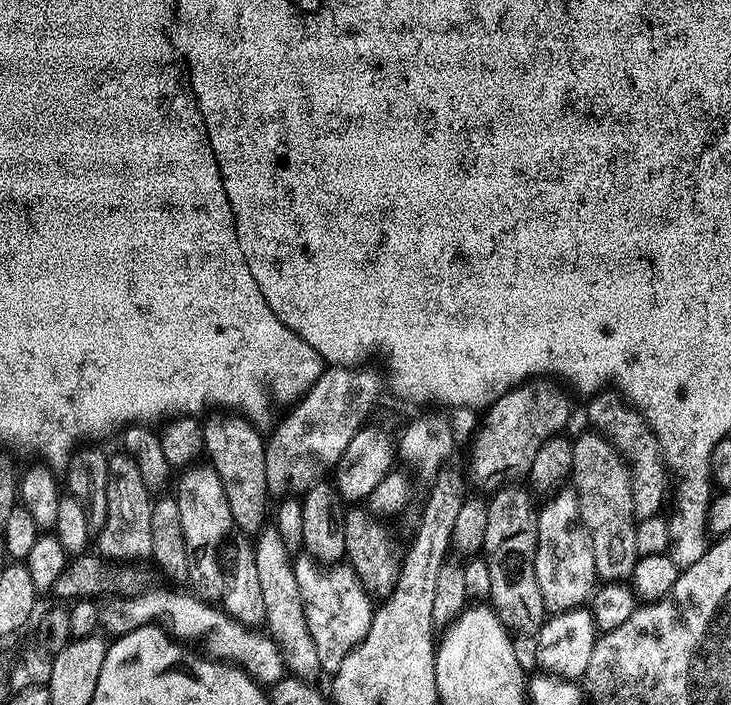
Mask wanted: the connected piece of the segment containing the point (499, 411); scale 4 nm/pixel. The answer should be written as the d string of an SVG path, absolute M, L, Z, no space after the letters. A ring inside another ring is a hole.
M533 378L517 388L511 388L488 405L483 413L484 421L468 452L466 480L471 487L473 484L486 494L492 494L505 487L506 482L520 482L527 477L542 444L563 433L568 424L568 400L559 390L555 383L547 379Z

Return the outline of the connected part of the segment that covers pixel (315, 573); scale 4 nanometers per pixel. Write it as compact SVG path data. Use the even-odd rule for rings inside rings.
M307 554L297 555L294 563L306 610L306 626L310 626L310 638L314 638L314 647L318 649L318 662L325 673L335 674L346 654L358 647L370 630L373 597L360 585L356 571L347 563L321 566Z

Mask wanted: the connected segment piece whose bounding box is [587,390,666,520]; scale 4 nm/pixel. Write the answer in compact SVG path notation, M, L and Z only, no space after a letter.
M612 390L597 392L595 396L587 401L588 404L588 420L593 429L599 432L600 435L607 438L612 443L613 448L624 457L630 478L630 498L634 504L634 510L637 520L645 520L651 516L661 515L662 509L666 504L666 488L664 492L664 476L666 480L666 469L664 461L660 459L660 447L656 441L656 435L650 430L650 426L645 422L643 416L624 399L623 396Z

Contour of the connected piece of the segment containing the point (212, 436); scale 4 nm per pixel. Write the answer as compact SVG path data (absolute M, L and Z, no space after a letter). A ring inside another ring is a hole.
M212 414L209 415L203 421L204 425L204 452L206 453L207 463L211 464L214 471L218 474L218 478L222 478L222 490L226 490L226 502L230 502L230 514L232 515L232 523L237 529L240 528L244 532L249 532L249 534L255 534L260 531L261 528L265 527L267 518L270 516L270 504L268 508L268 500L270 501L270 493L268 487L266 486L266 450L264 449L266 440L262 435L260 437L261 429L257 425L253 424L251 420L244 419L243 416L239 414Z

